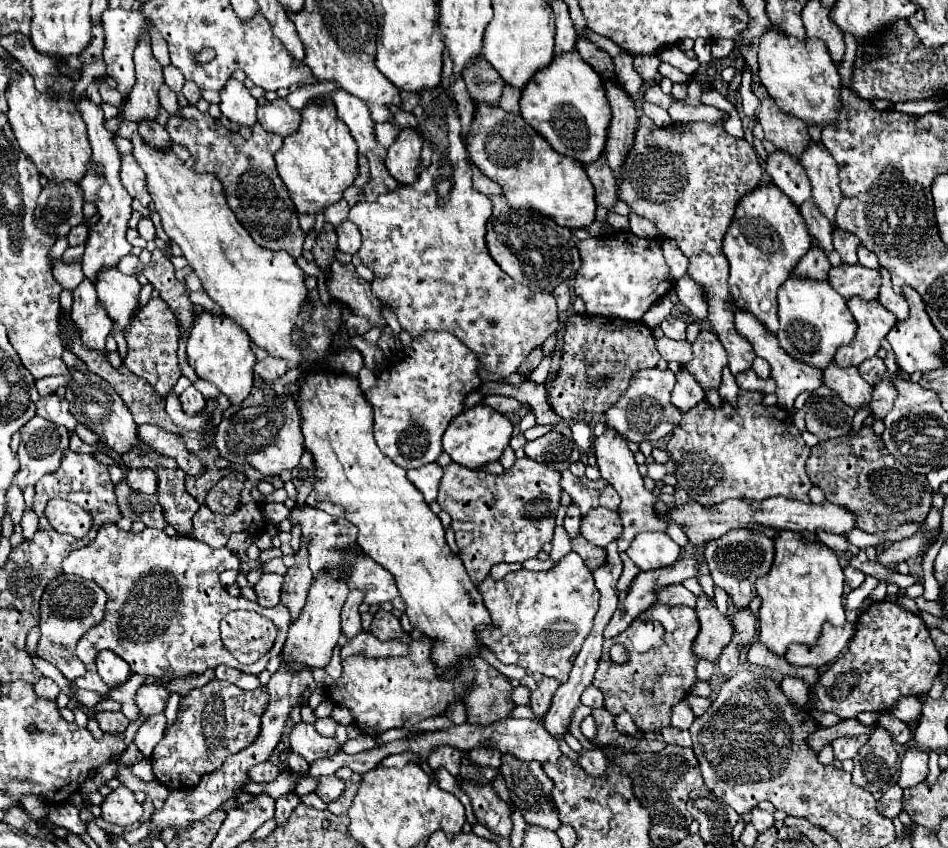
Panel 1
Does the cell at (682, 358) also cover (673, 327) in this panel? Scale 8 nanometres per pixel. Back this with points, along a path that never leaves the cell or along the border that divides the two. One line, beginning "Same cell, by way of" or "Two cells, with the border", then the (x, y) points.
Two cells, with the border (665, 335), (668, 338), (672, 338), (672, 340), (687, 341)

